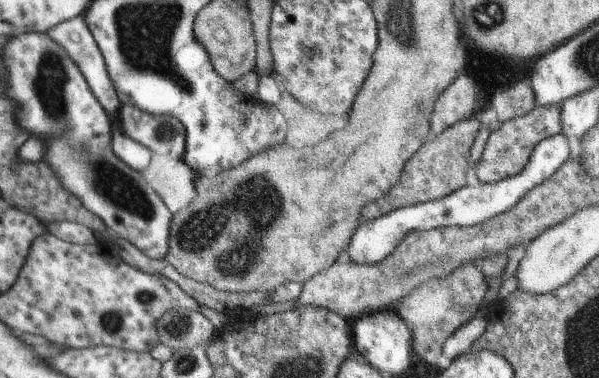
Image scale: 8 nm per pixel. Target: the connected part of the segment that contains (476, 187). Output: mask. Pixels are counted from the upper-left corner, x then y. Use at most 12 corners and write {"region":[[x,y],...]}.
{"region":[[561,133],[523,170],[472,182],[447,198],[361,224],[347,257],[378,264],[409,232],[484,224],[512,208],[568,159]]}

